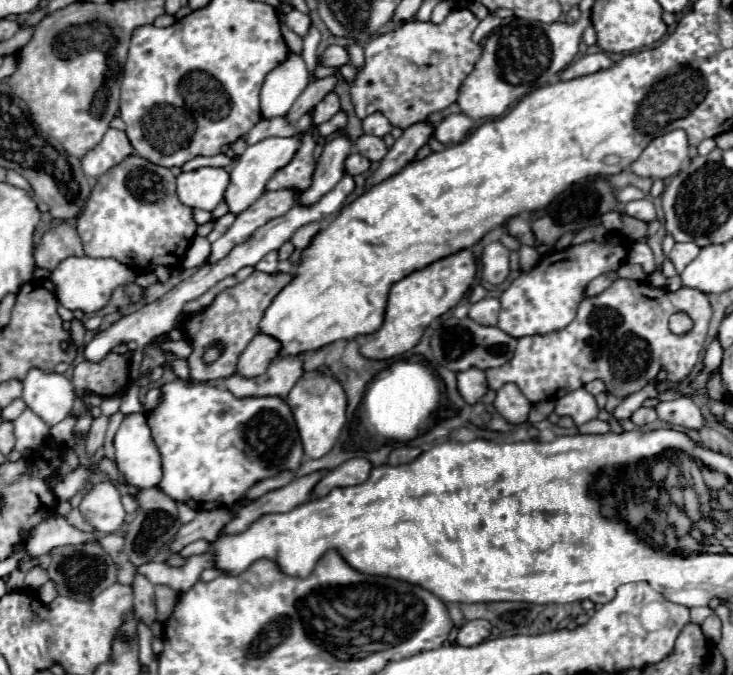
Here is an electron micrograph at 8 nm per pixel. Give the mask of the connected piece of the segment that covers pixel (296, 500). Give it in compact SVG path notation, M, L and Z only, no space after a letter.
M312 473L306 477L294 479L288 485L262 495L260 499L252 501L250 505L244 505L238 511L238 517L234 517L234 521L230 521L230 525L226 525L226 529L222 529L222 533L242 533L262 515L288 513L290 509L306 503L308 497L312 495L314 485L320 481L320 477L322 477L322 473Z

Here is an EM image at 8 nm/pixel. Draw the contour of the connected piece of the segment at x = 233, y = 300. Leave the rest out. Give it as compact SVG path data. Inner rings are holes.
M254 271L246 281L222 291L210 307L196 315L186 315L182 323L182 331L186 333L186 339L192 341L194 351L188 357L190 375L194 381L220 381L224 377L230 377L236 373L236 361L238 355L246 349L246 345L252 341L252 337L258 333L260 317L264 315L264 309L272 303L276 293L292 279L292 275L268 275L262 271ZM208 347L220 347L220 355L216 361L206 363L204 351Z

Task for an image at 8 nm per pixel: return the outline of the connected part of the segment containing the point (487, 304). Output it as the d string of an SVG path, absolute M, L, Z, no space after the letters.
M486 297L486 299L472 303L468 307L468 317L480 325L496 325L498 323L498 309L500 309L500 301L494 297Z

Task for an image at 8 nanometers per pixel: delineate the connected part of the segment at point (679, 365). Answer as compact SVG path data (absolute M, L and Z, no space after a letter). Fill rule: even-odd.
M616 279L598 297L584 297L580 303L580 313L570 325L566 325L566 329L544 333L544 335L520 337L514 357L506 365L486 371L488 387L496 391L506 383L516 383L530 403L538 403L544 399L556 401L566 393L580 389L582 385L594 379L604 381L610 395L626 397L644 389L648 383L654 383L660 369L666 369L668 383L682 383L690 375L690 371L694 369L700 357L700 351L706 341L710 317L712 317L712 307L708 303L708 295L698 289L680 287L676 291L668 291L666 287L654 287L648 281ZM676 311L686 311L692 317L694 329L690 333L686 335L670 333L668 317Z

